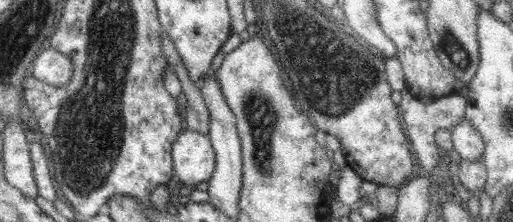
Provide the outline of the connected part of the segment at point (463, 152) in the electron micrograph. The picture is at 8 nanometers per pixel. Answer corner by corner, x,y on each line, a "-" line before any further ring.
465,118
451,128
451,140
452,149
459,154
461,160
473,162
482,158
482,138

